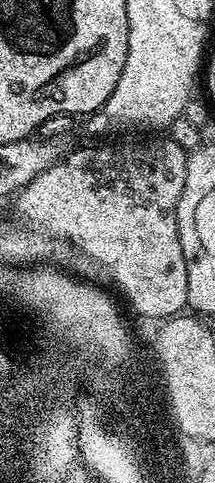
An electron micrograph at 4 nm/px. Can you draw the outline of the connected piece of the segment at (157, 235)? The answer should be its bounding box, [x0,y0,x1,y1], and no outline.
[19,136,189,320]

